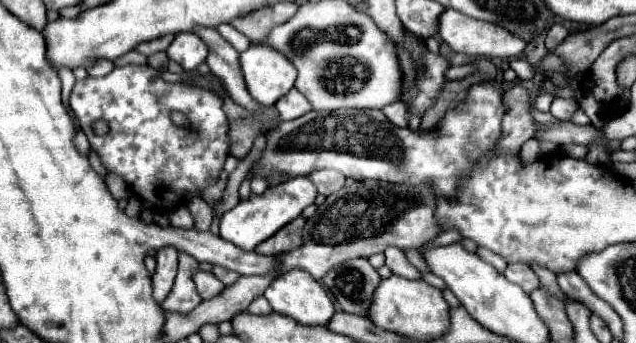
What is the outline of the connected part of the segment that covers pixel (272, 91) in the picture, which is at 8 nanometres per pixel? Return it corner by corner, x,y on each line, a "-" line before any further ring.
251,45
241,53
241,71
249,93
263,105
275,105
295,83
297,71
283,53
267,45

